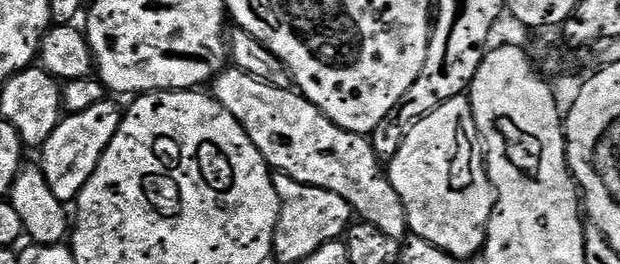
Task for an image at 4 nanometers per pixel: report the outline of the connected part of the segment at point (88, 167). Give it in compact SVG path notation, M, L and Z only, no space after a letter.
M106 100L95 104L95 108L87 108L87 112L62 117L55 132L51 132L40 151L39 165L45 173L47 184L51 184L51 192L55 192L58 203L69 204L77 199L91 172L95 172L107 144L111 144L121 123L122 113L122 107L117 107L112 100Z

